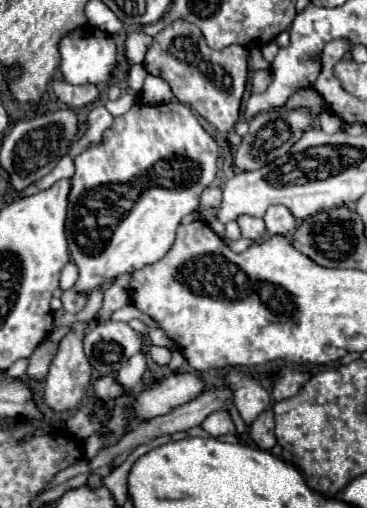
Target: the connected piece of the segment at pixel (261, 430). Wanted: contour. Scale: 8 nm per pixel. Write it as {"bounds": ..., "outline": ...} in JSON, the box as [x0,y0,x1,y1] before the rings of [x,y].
{"bounds":[249,410,275,450],"outline":[[[265,410],[263,414],[259,414],[253,424],[249,426],[249,434],[253,438],[253,442],[261,448],[261,450],[271,450],[275,446],[275,422],[273,422],[273,412]]]}

